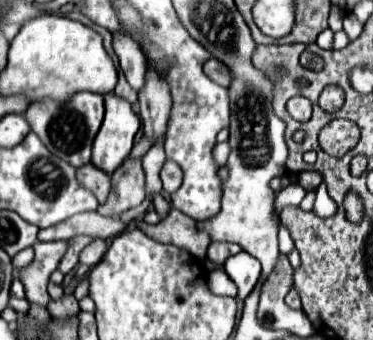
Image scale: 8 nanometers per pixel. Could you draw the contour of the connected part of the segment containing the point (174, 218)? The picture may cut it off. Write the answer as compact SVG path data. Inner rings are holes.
M171 208L169 216L159 224L147 224L143 220L137 220L135 224L149 238L153 238L157 242L185 248L187 252L193 252L193 256L199 260L205 258L205 252L209 246L209 236L205 236L205 232L197 232L195 220L189 218L187 214L179 212L177 208Z

